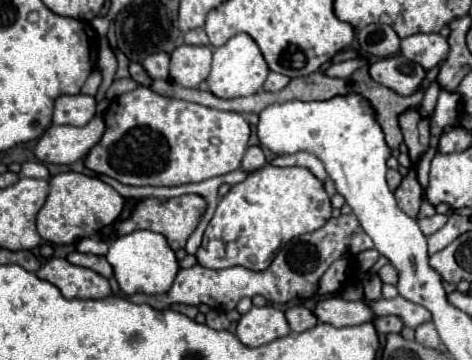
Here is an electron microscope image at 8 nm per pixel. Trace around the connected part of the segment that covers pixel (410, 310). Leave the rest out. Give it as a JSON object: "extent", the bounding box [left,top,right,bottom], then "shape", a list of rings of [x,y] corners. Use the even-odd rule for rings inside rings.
{"extent":[367,295,431,329],"shape":[[[397,295],[395,299],[379,299],[379,301],[373,301],[373,303],[367,303],[373,313],[377,313],[377,317],[381,315],[397,315],[405,327],[411,327],[411,329],[417,329],[421,323],[425,321],[431,321],[431,313],[417,305],[417,303],[411,303],[407,299],[403,299],[401,295]]]}

